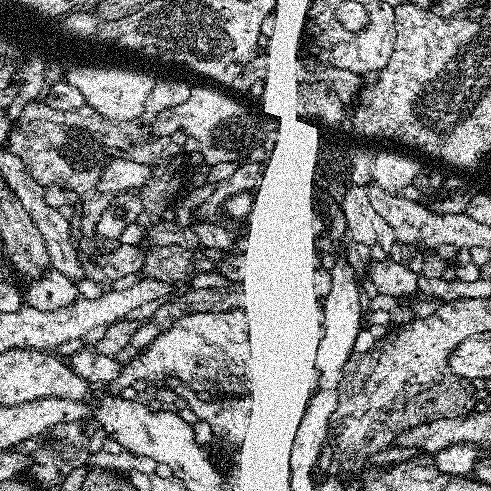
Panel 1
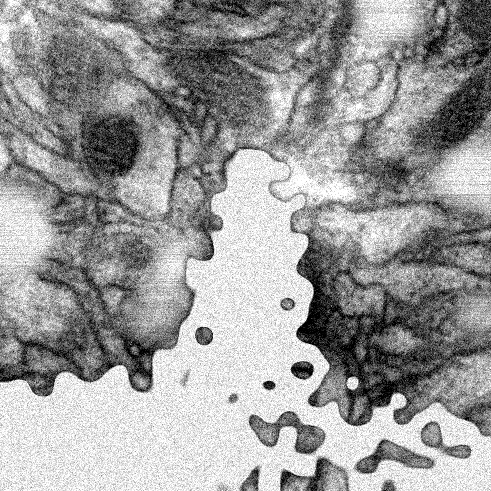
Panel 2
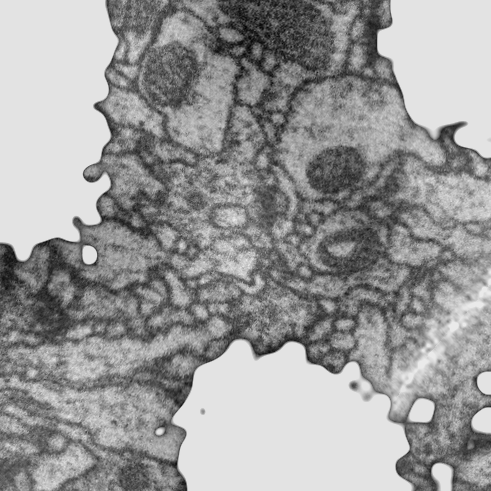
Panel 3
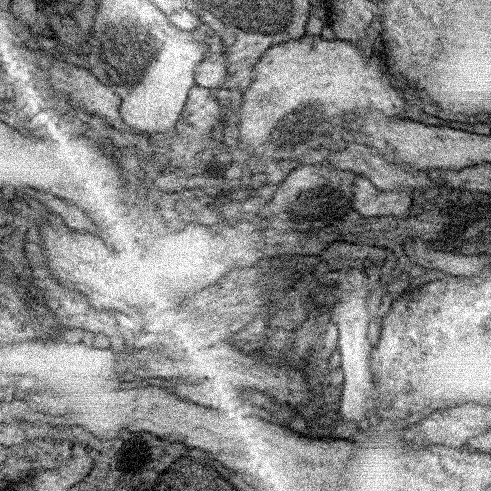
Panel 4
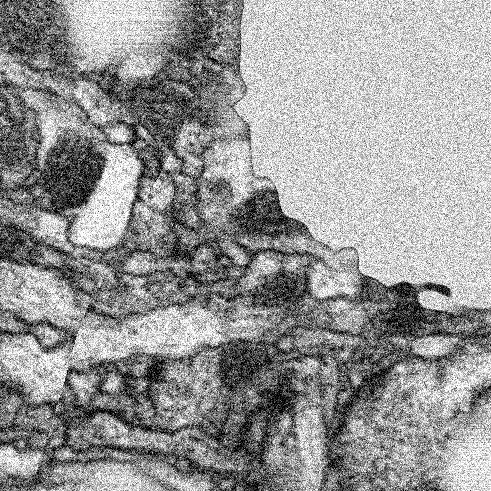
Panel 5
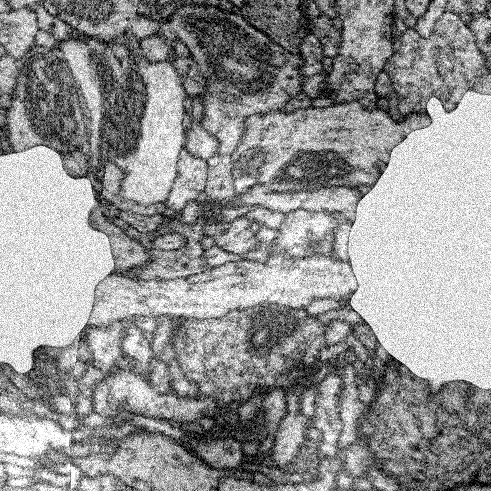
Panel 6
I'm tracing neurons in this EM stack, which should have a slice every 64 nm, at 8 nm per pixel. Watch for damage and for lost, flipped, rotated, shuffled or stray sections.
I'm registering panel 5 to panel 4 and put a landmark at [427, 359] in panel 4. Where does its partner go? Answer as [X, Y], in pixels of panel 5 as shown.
[395, 446]

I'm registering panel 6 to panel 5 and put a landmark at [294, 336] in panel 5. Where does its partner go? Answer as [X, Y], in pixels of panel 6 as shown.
[321, 298]

